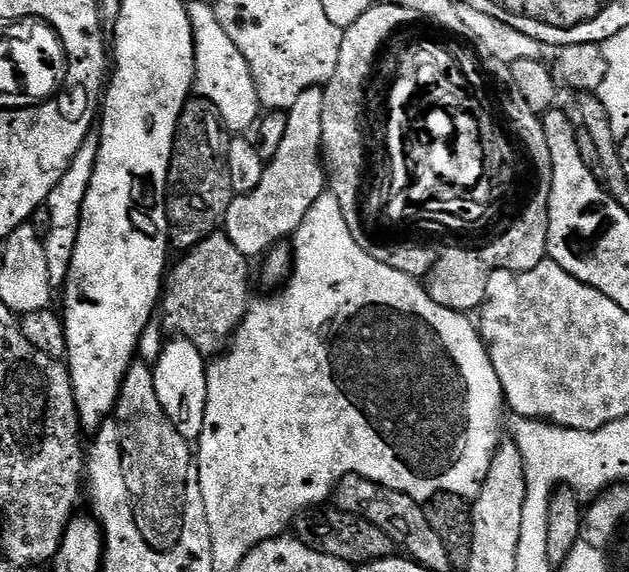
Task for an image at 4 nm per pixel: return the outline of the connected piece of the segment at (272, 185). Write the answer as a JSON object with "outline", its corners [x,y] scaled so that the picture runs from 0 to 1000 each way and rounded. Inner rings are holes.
{"outline":[[[486,156],[472,171],[472,180],[455,192],[453,243],[447,243],[447,257],[440,257],[436,280],[436,287],[444,288],[444,302],[421,299],[415,320],[402,336],[369,346],[356,379],[355,404],[385,444],[394,449],[417,448],[464,413],[483,386],[491,364],[515,343],[520,322],[510,243],[512,192],[514,156]]]}

